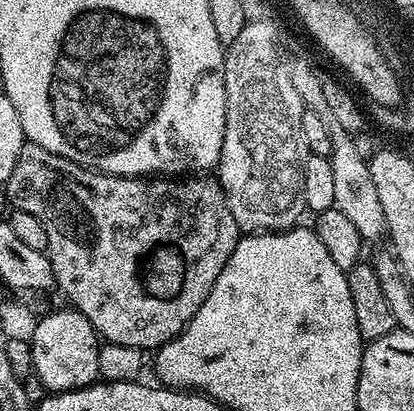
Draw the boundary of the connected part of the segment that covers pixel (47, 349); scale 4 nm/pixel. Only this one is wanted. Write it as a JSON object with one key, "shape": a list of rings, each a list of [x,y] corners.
{"shape":[[[71,306],[41,315],[34,326],[32,370],[49,393],[73,392],[100,380],[98,354],[102,343],[96,328]]]}

